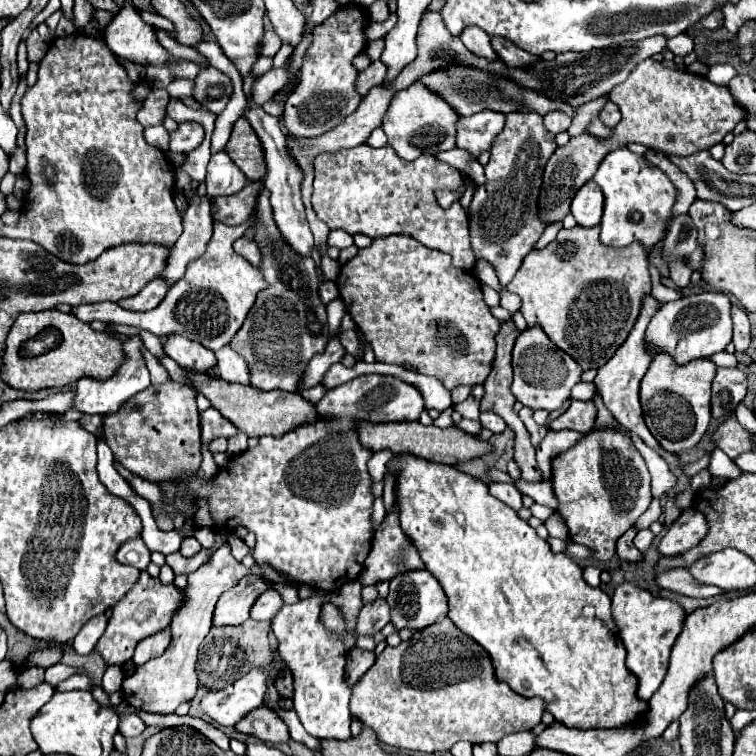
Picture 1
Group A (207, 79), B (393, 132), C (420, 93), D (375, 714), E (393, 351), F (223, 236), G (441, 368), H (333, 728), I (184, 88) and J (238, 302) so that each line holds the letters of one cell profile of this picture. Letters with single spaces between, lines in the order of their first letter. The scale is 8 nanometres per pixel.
A
B C
D
E G
F J
H
I

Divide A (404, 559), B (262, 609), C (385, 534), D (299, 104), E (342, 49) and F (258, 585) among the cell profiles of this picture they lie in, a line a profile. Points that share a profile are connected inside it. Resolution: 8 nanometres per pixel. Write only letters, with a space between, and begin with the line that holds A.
A C
B
D E
F

